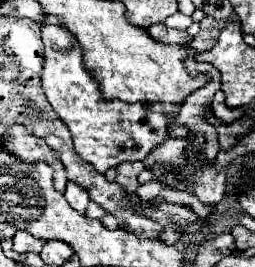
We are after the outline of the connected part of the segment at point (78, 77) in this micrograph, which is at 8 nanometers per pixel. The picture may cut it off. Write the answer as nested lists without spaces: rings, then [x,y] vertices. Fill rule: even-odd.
[[[43,26],[43,44],[43,92],[57,116],[67,124],[75,152],[81,156],[81,160],[93,164],[97,172],[105,174],[109,168],[117,168],[123,162],[143,160],[165,140],[167,130],[163,106],[103,100],[95,78],[83,66],[79,44],[63,26]]]

